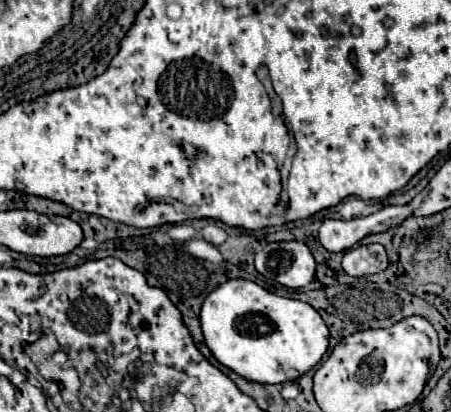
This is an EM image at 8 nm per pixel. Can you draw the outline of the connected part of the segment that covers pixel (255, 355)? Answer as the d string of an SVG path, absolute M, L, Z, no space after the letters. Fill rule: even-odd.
M229 279L227 283L213 289L207 295L207 299L203 301L199 319L201 319L205 343L211 349L213 357L221 365L235 371L237 375L241 375L249 381L257 381L257 383L295 381L297 377L307 373L311 367L315 367L329 347L327 325L323 323L321 315L309 303L275 295L249 279ZM235 319L249 319L249 337L241 337L235 331Z

